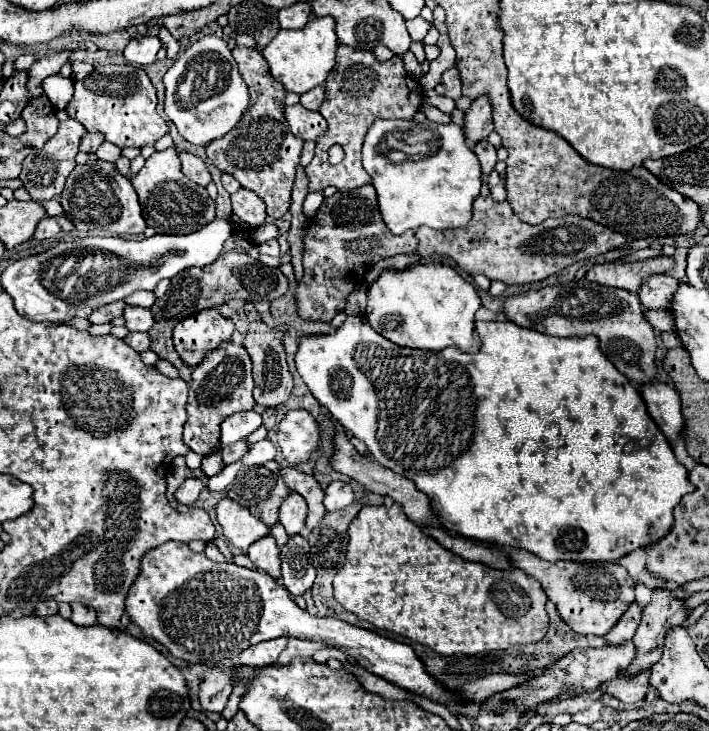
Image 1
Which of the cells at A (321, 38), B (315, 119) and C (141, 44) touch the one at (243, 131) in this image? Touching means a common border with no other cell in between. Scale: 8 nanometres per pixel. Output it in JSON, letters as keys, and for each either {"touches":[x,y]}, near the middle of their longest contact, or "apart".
{"A":{"touches":[270,72]},"B":{"touches":[290,127]},"C":"apart"}

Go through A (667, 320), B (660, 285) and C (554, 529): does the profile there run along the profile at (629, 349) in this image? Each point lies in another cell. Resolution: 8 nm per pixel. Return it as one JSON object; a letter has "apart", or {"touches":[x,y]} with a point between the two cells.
{"A":{"touches":[648,320]},"B":{"touches":[640,302]},"C":{"touches":[577,336]}}

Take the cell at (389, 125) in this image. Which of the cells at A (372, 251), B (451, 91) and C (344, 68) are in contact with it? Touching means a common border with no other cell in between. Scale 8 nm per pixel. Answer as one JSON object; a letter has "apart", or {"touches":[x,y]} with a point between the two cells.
{"A":{"touches":[382,217]},"B":"apart","C":{"touches":[366,135]}}

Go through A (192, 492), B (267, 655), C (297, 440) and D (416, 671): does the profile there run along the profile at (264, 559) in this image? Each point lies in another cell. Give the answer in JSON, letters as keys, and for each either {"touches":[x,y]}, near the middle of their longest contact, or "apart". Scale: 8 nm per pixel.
{"A":"apart","B":"apart","C":"apart","D":{"touches":[266,573]}}

